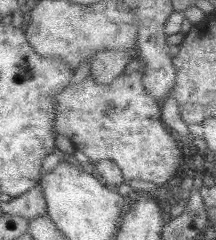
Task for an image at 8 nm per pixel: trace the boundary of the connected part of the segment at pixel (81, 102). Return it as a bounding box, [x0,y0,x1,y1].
[55,67,189,185]

